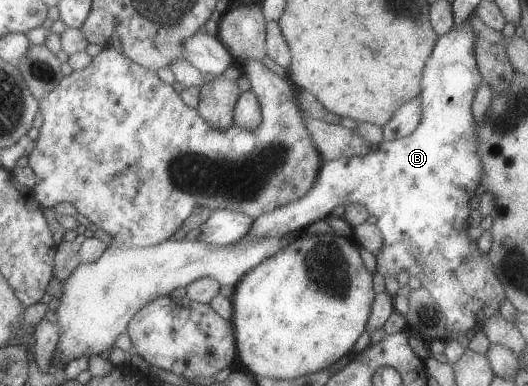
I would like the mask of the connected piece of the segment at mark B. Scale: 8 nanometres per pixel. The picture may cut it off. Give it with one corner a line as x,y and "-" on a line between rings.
466,19
460,27
452,27
448,33
438,36
422,69
419,94
422,113
414,131
395,141
383,141
366,155
322,161
310,190
294,202
280,205
277,209
256,217
246,235
237,242
238,245
252,243
262,237
286,236
305,230
311,224
325,220
336,206
362,205
382,235
382,247
375,257
376,272
395,276
404,269
408,276
418,279
421,288
428,291
443,313
446,325
443,341
465,335
466,331
480,332
482,325
498,314
498,305
505,298
488,255
480,253
476,241
468,239
468,216
471,212
468,202
474,196
482,177
480,157
477,154
476,121
470,111
480,81
482,78
474,56
474,31
470,19

